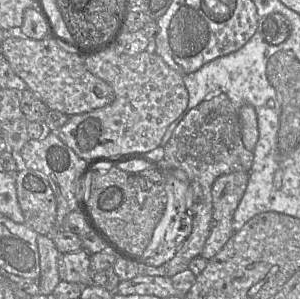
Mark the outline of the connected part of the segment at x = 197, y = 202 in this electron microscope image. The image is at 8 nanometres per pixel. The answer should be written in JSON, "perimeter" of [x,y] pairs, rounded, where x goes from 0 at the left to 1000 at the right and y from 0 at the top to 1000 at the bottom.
{"perimeter":[[[713,314],[640,361],[600,405],[547,488],[547,569],[610,569],[637,619],[640,769],[583,856],[533,890],[457,883],[463,920],[577,926],[627,896],[650,860],[670,853],[707,756],[707,622],[717,602],[773,575],[830,579],[843,548],[843,508],[817,495],[803,462],[803,408],[793,368],[763,324]]]}

